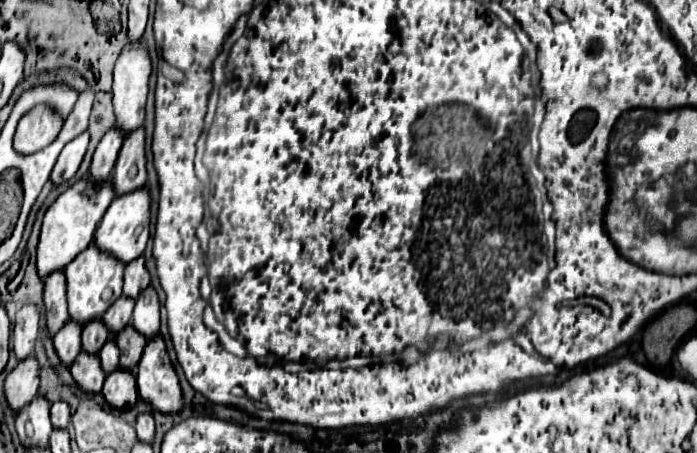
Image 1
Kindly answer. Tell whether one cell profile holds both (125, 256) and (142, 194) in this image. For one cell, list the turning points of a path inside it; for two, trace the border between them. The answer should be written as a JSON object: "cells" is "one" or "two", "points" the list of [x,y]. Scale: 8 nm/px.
{"cells":"one","points":[[128,234]]}

